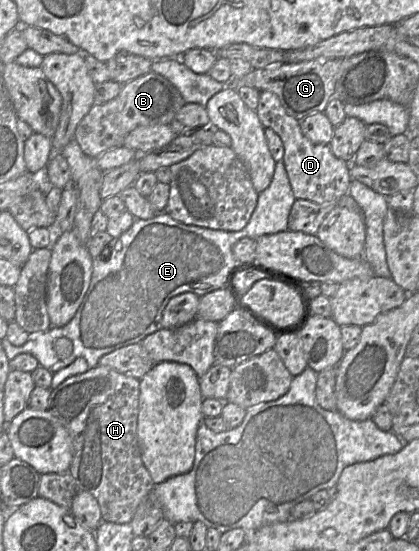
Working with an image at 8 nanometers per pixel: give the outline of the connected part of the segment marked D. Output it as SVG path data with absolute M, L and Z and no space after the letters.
M260 91L257 116L264 128L272 129L282 140L284 147L283 163L292 192L296 199L306 199L315 203L337 200L348 193L351 182L348 163L336 157L329 144L317 144L310 141L300 128L300 121L289 115L276 94Z

